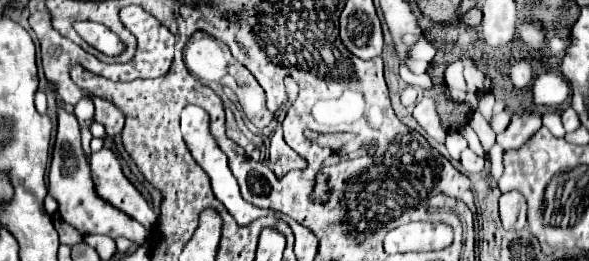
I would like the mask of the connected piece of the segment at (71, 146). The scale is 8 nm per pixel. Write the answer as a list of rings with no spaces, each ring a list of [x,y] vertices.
[[[59,109],[59,123],[57,123],[57,137],[53,145],[53,157],[51,157],[51,171],[49,171],[49,195],[59,203],[59,215],[65,223],[79,229],[81,235],[109,235],[109,237],[127,237],[129,241],[143,245],[149,237],[149,229],[145,229],[141,223],[131,219],[129,215],[123,215],[123,211],[117,211],[115,207],[107,205],[107,201],[99,199],[95,195],[95,189],[91,187],[91,175],[89,175],[89,161],[83,155],[81,149],[81,135],[79,135],[79,123],[73,113],[67,113],[65,109]]]

